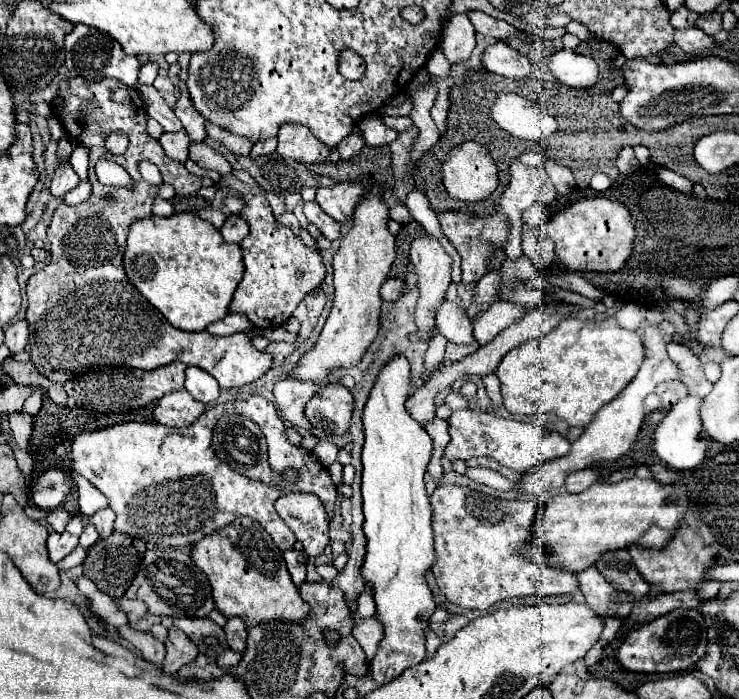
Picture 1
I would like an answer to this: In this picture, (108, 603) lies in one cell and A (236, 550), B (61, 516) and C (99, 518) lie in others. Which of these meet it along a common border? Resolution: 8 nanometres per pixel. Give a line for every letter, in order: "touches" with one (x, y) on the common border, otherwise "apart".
A: apart
B: apart
C: apart

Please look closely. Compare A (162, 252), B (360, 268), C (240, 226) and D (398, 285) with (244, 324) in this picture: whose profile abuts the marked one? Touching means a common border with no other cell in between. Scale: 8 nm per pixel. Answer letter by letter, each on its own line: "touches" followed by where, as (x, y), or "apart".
A: touches (216, 320)
B: apart
C: apart
D: apart

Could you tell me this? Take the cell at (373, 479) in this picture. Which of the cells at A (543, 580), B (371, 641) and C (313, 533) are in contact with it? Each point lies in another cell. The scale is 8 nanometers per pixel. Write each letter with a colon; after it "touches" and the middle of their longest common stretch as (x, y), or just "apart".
A: touches (434, 533)
B: touches (381, 637)
C: apart

